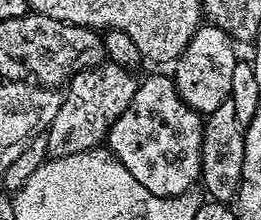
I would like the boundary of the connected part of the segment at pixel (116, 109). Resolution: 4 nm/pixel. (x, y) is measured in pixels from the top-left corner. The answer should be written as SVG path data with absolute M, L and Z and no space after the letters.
M104 62L98 68L89 68L85 72L77 72L71 77L69 87L66 89L64 104L57 112L57 116L51 124L53 136L53 152L55 156L68 156L78 152L88 152L91 148L98 148L107 139L107 131L125 114L129 102L133 102L133 94L140 86L140 81L135 80L136 73L130 68L122 68L117 64Z

